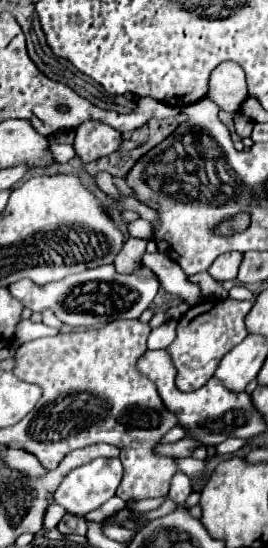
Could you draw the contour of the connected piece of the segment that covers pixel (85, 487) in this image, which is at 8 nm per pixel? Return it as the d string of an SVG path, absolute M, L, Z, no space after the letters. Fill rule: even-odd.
M96 458L96 460L88 462L88 464L82 464L82 466L74 468L70 474L66 474L62 484L56 488L54 498L70 514L84 516L84 514L96 510L108 498L112 498L118 484L120 484L120 480L122 480L122 464L120 464L119 458Z

